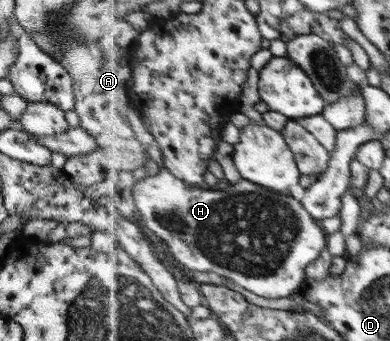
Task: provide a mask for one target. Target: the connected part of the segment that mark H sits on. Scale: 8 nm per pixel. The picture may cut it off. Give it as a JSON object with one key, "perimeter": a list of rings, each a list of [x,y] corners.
{"perimeter":[[[164,166],[159,175],[138,181],[134,195],[140,211],[138,219],[164,240],[173,259],[194,271],[217,272],[261,297],[291,297],[307,279],[307,267],[321,259],[329,245],[329,234],[302,200],[244,178],[226,189],[213,190],[190,185]]]}

